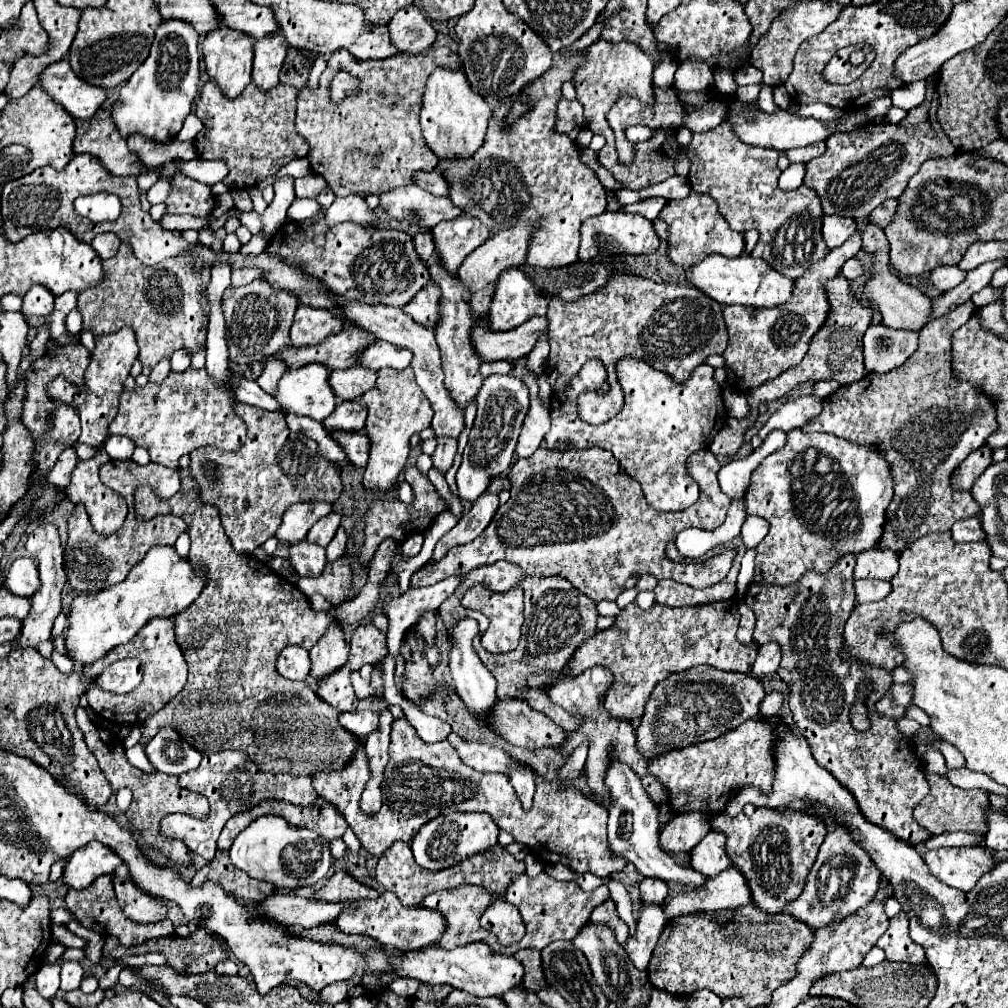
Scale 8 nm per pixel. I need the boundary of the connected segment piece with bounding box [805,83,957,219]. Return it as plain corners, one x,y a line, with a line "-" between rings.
929,83
923,105
911,109
901,123
869,123
853,133
835,133
829,137
827,151
807,163
805,175
805,185
821,197
823,215
833,213
863,219
881,205
881,201
899,199
909,179
927,159
955,155
957,149
937,121
937,109
935,83

